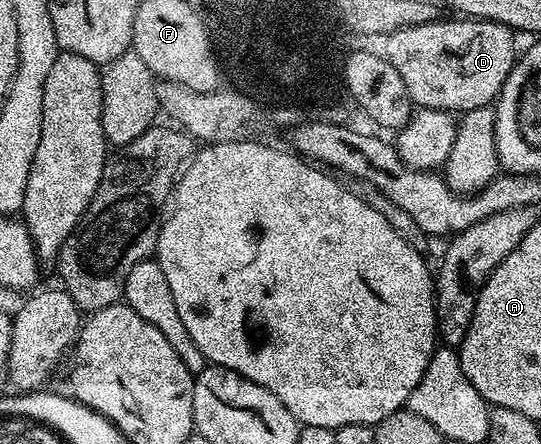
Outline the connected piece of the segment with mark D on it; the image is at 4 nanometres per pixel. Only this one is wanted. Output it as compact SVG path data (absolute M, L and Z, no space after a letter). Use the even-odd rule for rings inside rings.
M433 19L387 34L388 61L402 75L413 106L447 109L463 115L471 109L492 105L499 97L518 60L517 34L497 21Z

